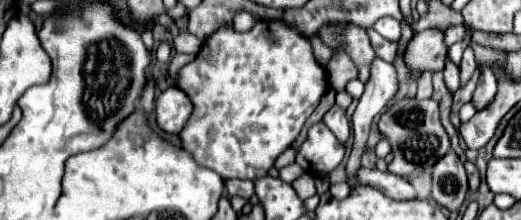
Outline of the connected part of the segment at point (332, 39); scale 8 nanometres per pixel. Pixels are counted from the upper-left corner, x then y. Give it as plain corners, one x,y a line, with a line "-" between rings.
329,23
323,25
315,35
333,51
345,51
351,57
351,61
357,63
355,67
359,69
359,80
367,81
371,63
376,57
367,29
353,23

